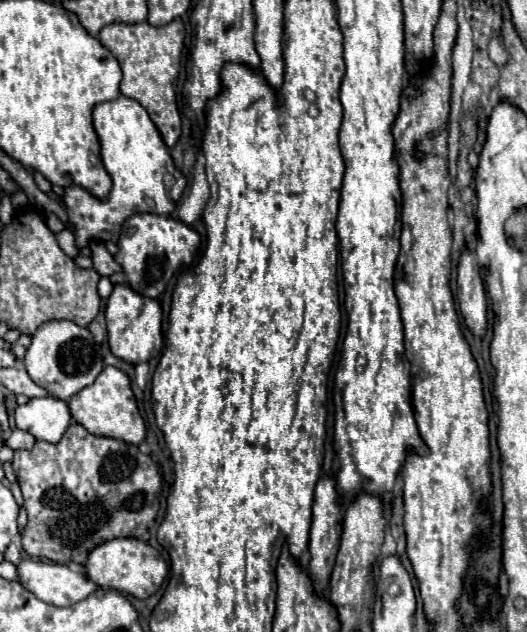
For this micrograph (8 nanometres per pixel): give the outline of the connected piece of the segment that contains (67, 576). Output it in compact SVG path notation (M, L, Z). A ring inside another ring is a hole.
M22 559L16 567L20 585L50 605L66 607L86 599L98 589L82 573L76 573L66 565Z

